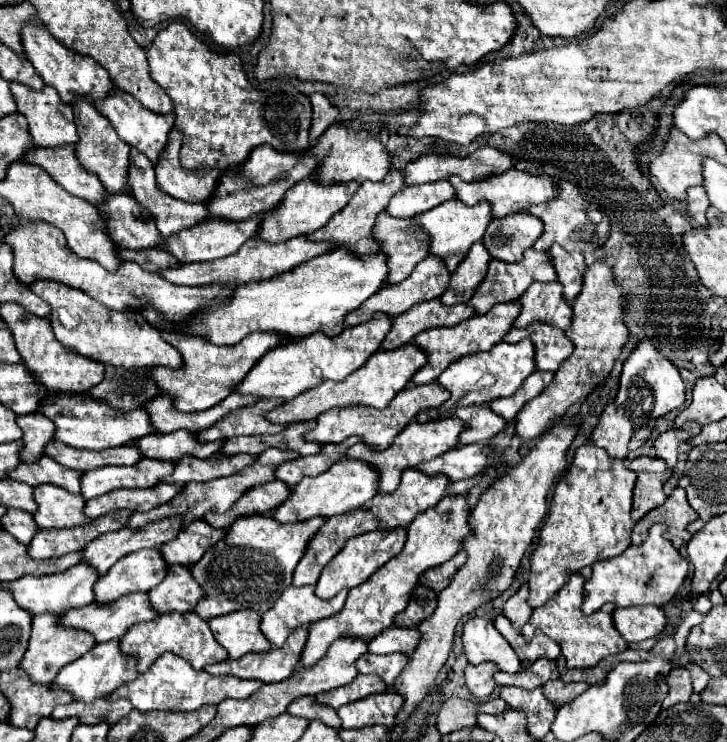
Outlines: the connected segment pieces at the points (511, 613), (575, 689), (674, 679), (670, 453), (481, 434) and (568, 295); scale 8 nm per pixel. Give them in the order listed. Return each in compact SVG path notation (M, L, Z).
M523 584L507 602L503 608L503 614L513 622L513 628L519 632L523 628L523 624L529 620L533 608L527 604L527 596L529 596L529 586Z
M551 680L543 686L543 694L559 708L567 702L571 702L575 696L579 696L581 692L587 690L587 682L573 682L573 684L567 684L563 680Z
M671 670L667 676L669 694L663 700L663 708L671 708L679 702L689 702L691 698L691 676L687 670Z
M671 428L671 430L663 432L663 434L659 434L659 438L653 442L653 446L657 450L657 456L663 458L669 468L675 468L679 442L691 438L693 434L695 434L693 430L679 430L679 428Z
M487 406L459 408L457 416L465 420L465 428L459 434L459 444L475 444L475 442L489 440L491 436L495 436L505 428L505 420L495 412L491 412Z
M553 244L549 248L551 254L551 262L555 266L557 272L557 280L563 284L565 292L565 300L573 302L575 296L581 292L581 282L583 282L583 274L585 274L585 260L583 254L579 252L565 252L563 248L559 248L559 244Z

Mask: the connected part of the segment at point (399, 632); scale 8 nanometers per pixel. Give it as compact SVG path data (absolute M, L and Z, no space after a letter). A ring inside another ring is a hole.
M389 626L379 636L375 636L375 640L369 642L369 652L375 652L375 654L401 652L401 654L409 656L417 644L419 644L419 630L417 628Z

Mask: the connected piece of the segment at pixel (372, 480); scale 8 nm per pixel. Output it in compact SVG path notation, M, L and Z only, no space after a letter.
M339 460L335 462L327 472L321 472L319 476L305 476L299 484L291 488L289 498L271 510L271 518L277 522L301 522L309 520L313 516L337 516L355 512L359 506L363 506L369 498L377 494L377 472L369 464L361 460Z

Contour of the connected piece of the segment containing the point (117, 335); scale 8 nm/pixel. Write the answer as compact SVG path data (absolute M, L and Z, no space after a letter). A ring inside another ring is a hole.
M35 280L29 284L29 290L41 296L51 306L49 320L55 338L69 350L89 360L111 364L111 366L123 366L123 368L145 368L145 366L179 368L181 364L179 352L175 352L175 348L161 338L159 330L147 324L147 320L143 320L139 312L111 310L99 304L89 294L85 294L83 290L53 280Z

